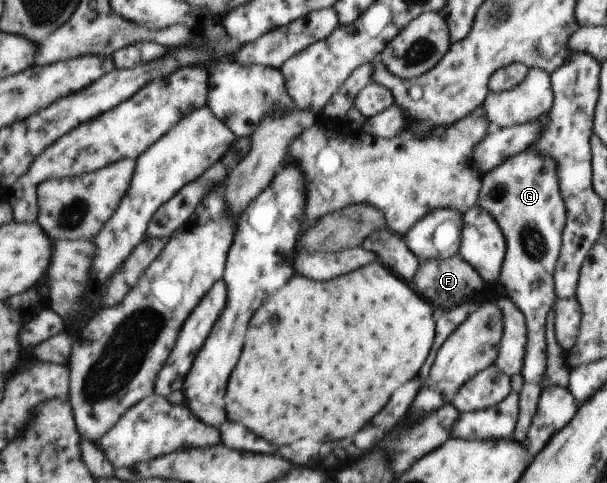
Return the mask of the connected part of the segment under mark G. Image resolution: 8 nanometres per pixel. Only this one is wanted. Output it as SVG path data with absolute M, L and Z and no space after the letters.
M527 151L515 154L501 166L484 173L481 184L476 205L483 211L491 211L498 226L503 227L502 234L507 235L507 259L503 258L498 281L504 288L505 297L517 305L526 320L527 350L521 371L523 385L518 393L518 416L512 433L512 439L523 443L536 413L545 375L545 323L557 301L552 275L561 245L565 208L558 192L555 162L547 156Z

